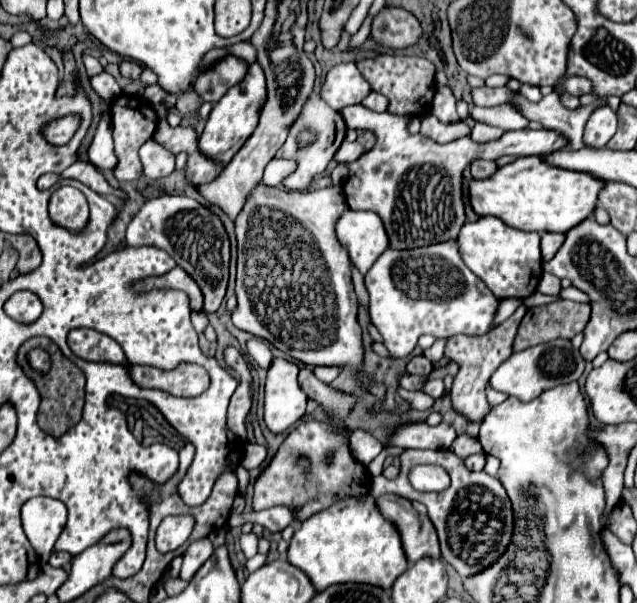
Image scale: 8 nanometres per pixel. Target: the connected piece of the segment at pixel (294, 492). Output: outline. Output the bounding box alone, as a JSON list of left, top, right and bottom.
[253,421,371,523]

